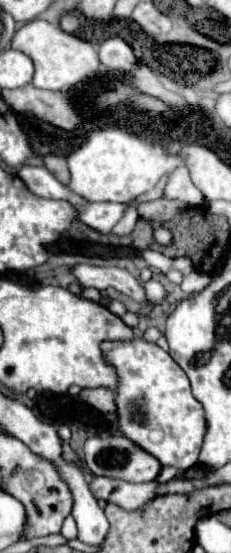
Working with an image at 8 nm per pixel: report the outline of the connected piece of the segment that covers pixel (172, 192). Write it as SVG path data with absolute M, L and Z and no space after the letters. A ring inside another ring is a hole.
M186 165L176 167L168 175L168 181L164 185L162 197L164 199L178 199L178 201L184 201L184 203L190 203L190 205L202 203L202 193L198 193L198 189L194 187Z

